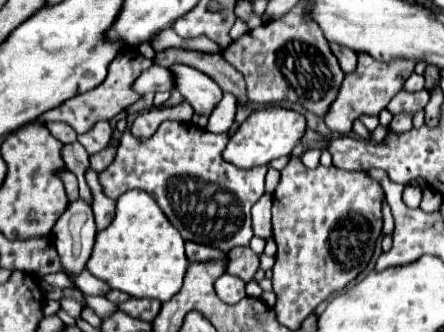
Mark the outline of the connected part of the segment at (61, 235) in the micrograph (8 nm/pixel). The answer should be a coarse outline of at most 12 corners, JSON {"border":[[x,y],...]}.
{"border":[[83,200],[53,228],[63,272],[83,272],[97,226]]}

